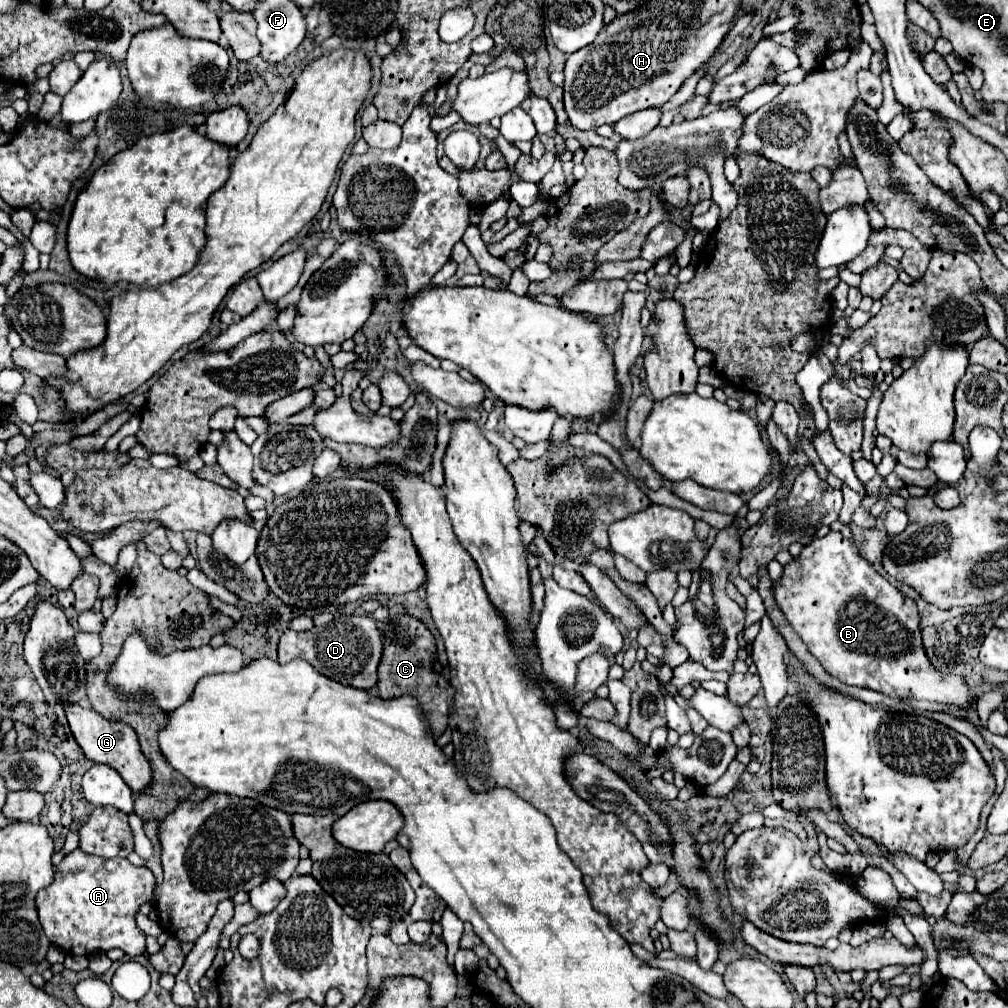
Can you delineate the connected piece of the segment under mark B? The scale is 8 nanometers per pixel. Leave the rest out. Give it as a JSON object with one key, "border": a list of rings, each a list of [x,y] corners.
{"border":[[[829,532],[823,538],[815,538],[809,546],[803,546],[799,556],[783,566],[781,578],[775,582],[775,600],[825,672],[843,684],[869,688],[897,700],[929,700],[957,706],[971,704],[969,688],[961,676],[941,674],[929,664],[929,658],[921,646],[915,602],[879,576],[875,568],[859,556],[853,542],[839,532]]]}

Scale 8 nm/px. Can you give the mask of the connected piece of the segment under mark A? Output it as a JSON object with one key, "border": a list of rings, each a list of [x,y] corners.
{"border":[[[79,848],[65,858],[55,868],[55,880],[51,886],[43,888],[37,894],[37,912],[39,922],[45,930],[45,936],[53,946],[63,948],[67,954],[83,954],[91,956],[95,952],[105,952],[109,948],[121,948],[127,956],[145,954],[145,934],[135,924],[135,912],[141,904],[151,902],[155,888],[155,876],[147,868],[133,866],[127,858],[105,860],[101,856],[85,854]]]}

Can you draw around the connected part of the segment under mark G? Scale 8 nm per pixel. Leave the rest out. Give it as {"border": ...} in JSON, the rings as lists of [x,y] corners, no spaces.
{"border":[[[69,704],[65,708],[65,714],[67,714],[67,722],[69,722],[69,728],[71,728],[77,744],[83,748],[83,752],[89,760],[93,760],[95,764],[107,764],[107,766],[115,768],[133,792],[143,790],[151,782],[151,768],[139,748],[137,734],[133,732],[133,728],[129,728],[123,722],[107,720],[99,712],[91,710],[91,708],[81,708],[79,704]]]}

